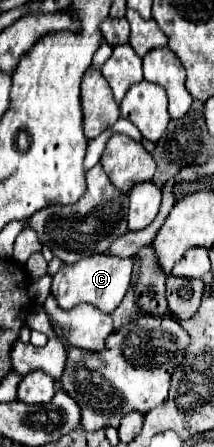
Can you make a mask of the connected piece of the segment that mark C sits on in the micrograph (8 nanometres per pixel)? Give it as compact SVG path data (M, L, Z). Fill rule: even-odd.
M98 254L98 256L90 256L86 260L78 260L78 264L66 264L60 272L54 274L52 294L58 302L58 306L64 310L70 310L82 302L88 302L88 304L96 306L100 312L110 314L122 302L122 298L130 286L134 262L136 262L136 256L120 258L120 256L110 256L110 254Z

